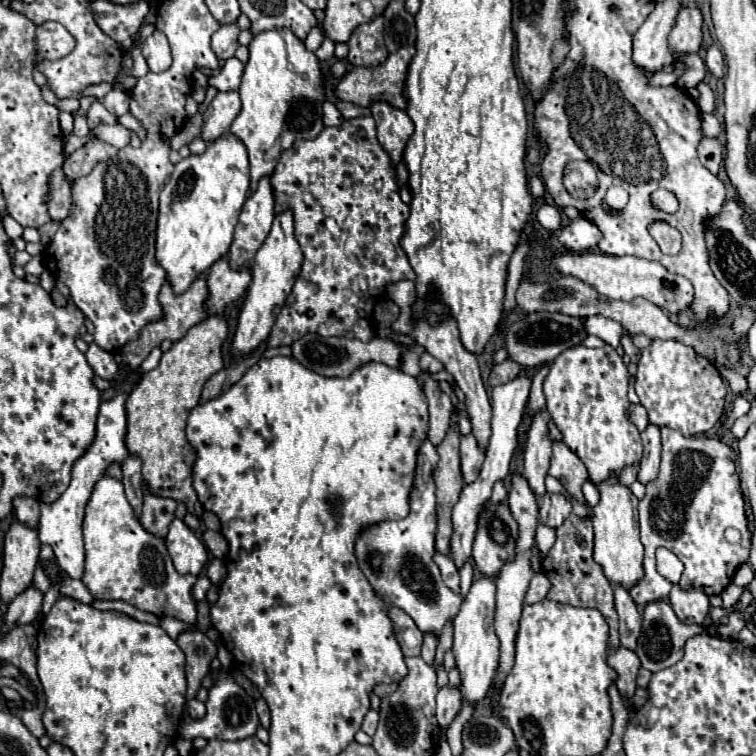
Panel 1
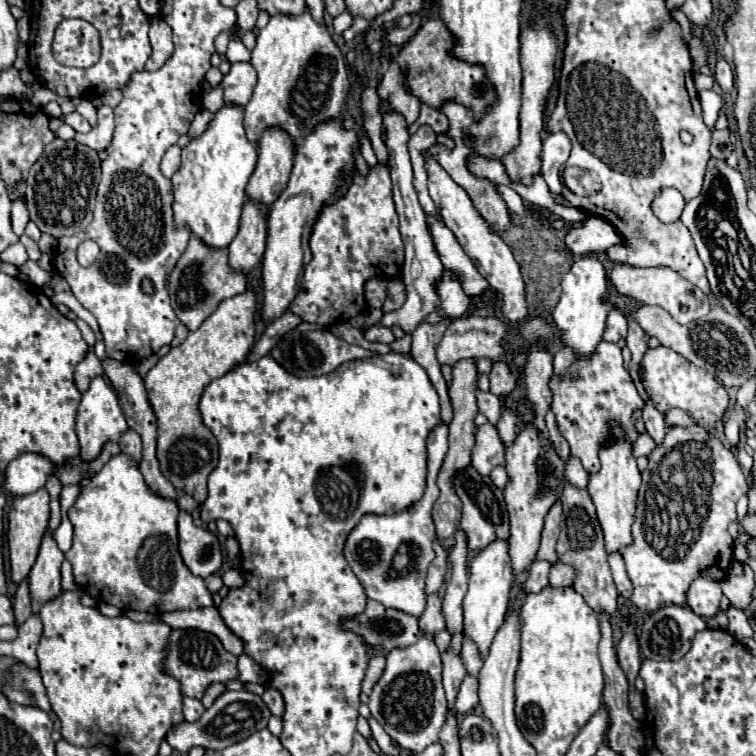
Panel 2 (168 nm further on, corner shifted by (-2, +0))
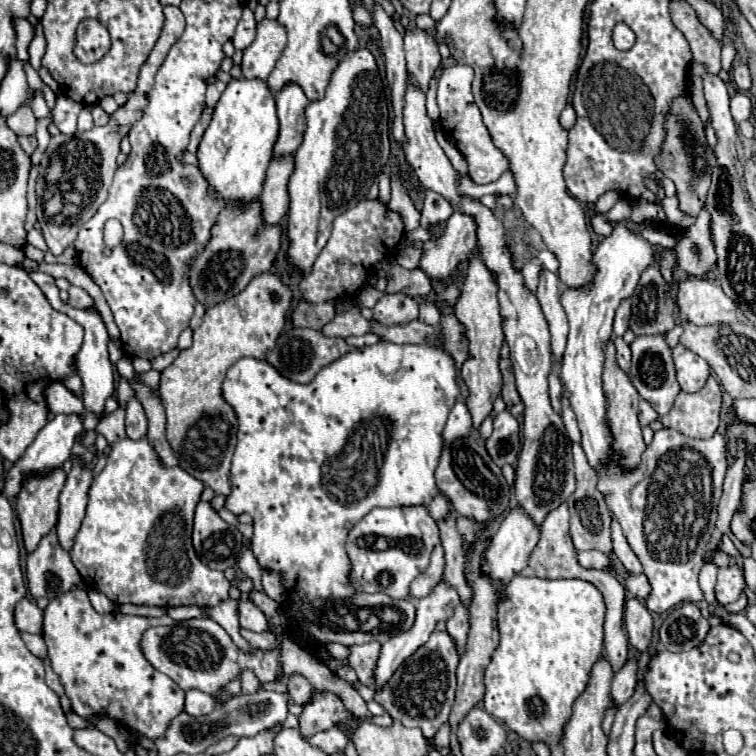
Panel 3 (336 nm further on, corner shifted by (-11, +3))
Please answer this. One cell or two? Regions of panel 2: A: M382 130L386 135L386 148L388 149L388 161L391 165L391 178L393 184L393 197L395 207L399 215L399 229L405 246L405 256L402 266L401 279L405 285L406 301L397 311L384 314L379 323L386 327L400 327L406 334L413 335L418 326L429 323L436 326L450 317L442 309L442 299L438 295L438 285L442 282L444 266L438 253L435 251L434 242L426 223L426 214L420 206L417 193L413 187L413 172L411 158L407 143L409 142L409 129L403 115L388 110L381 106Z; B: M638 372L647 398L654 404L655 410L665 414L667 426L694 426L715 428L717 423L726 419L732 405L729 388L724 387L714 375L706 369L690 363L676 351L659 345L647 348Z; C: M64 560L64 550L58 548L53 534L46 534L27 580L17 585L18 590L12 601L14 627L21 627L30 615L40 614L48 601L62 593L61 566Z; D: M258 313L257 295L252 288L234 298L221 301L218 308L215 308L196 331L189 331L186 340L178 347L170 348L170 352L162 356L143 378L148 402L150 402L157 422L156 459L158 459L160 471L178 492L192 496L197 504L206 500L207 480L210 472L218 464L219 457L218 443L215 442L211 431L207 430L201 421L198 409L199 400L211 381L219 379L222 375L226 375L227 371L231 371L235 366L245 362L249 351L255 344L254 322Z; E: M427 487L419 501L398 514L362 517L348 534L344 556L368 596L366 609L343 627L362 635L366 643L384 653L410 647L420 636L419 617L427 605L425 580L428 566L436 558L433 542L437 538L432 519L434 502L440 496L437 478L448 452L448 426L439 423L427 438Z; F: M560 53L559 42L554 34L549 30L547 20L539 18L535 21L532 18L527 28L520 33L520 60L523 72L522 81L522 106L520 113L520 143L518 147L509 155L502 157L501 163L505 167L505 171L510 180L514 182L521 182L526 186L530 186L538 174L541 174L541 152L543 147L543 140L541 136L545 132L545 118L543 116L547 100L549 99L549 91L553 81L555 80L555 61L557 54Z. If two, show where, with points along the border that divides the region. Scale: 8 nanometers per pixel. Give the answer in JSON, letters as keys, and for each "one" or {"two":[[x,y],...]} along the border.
{"A":"one","B":{"two":[[665,414],[670,410],[680,409],[695,423]]},"C":{"two":[[27,580],[26,585],[32,613]]},"D":"one","E":{"two":[[369,599],[371,598],[386,606],[403,610],[418,618]]},"F":"one"}

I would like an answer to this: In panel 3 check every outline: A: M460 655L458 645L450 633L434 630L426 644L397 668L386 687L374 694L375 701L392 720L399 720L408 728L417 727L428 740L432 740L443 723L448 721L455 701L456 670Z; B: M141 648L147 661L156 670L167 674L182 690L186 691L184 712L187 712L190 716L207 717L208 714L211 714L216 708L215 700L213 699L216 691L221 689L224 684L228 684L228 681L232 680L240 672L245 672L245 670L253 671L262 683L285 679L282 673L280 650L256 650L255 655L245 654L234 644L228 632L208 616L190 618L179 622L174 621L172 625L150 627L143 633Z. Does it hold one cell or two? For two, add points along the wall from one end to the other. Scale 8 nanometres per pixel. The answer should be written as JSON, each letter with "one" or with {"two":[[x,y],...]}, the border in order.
{"A":"one","B":{"two":[[186,691],[194,688],[201,689],[212,698]]}}

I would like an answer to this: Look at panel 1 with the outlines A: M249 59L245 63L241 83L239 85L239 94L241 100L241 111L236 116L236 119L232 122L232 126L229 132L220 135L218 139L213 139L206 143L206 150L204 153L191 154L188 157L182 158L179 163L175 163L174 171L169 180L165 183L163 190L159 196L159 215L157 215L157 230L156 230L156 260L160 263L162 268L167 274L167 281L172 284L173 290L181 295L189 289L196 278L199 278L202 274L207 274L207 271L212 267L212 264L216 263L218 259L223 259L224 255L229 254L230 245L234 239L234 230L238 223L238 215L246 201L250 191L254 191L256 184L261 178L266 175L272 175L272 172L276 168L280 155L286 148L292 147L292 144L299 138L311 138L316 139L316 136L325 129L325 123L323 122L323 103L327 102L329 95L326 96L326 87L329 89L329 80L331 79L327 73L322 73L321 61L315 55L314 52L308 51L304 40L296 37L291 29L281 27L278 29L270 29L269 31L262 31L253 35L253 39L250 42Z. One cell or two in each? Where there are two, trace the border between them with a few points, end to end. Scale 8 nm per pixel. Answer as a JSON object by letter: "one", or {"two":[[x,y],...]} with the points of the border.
{"A":{"two":[[229,132],[233,133],[245,146],[250,175],[250,190]]}}

